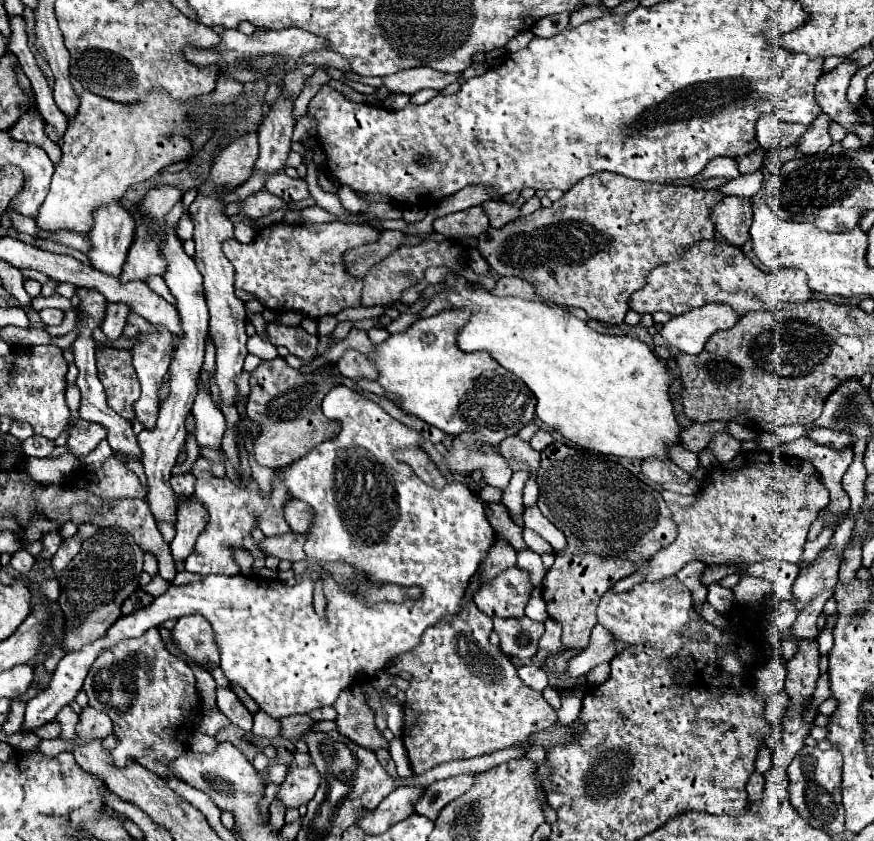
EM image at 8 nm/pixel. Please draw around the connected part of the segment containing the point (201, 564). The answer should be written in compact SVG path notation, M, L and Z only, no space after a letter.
M196 467L192 469L192 475L196 477L194 497L198 501L202 501L204 507L208 509L210 523L206 525L206 529L196 539L194 551L188 555L186 571L200 573L200 575L238 575L240 565L234 559L234 551L246 549L242 545L242 539L250 531L260 527L266 537L290 533L290 525L286 523L286 519L282 519L282 503L286 503L286 499L292 499L292 495L290 495L290 491L286 491L286 485L282 483L282 471L284 469L278 469L274 473L272 491L268 495L264 495L258 489L258 483L252 479L252 475L244 483L240 469L236 471L238 481L230 481L228 477L216 477L210 471L198 471Z

